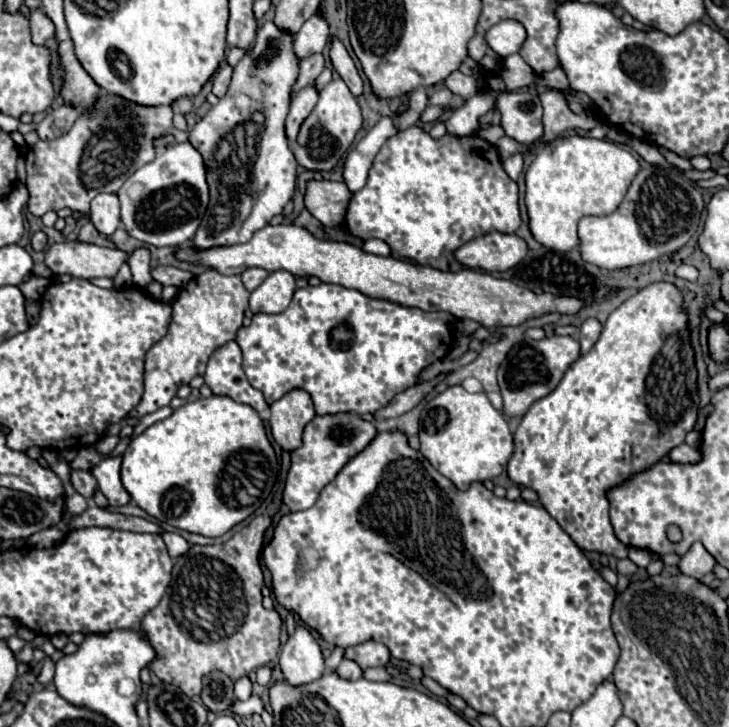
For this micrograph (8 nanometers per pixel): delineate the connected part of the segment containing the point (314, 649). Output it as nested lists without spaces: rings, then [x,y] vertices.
[[[298,627],[296,633],[286,641],[280,653],[280,669],[284,681],[292,687],[312,683],[324,675],[324,657],[310,629]]]

